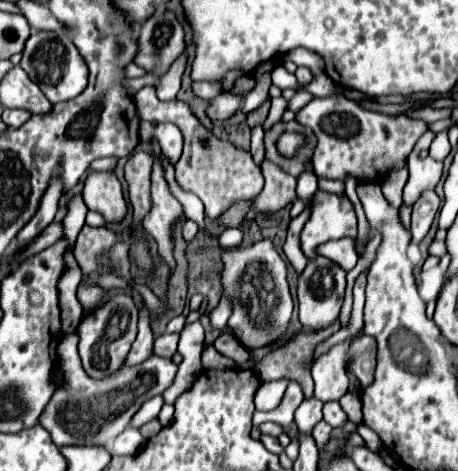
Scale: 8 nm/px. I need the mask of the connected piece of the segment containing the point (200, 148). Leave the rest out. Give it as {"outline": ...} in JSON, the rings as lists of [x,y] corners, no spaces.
{"outline":[[[145,86],[135,96],[137,96],[137,108],[141,108],[141,120],[173,122],[181,128],[185,146],[177,162],[177,182],[181,184],[183,190],[193,192],[201,198],[201,202],[205,204],[205,216],[215,218],[223,210],[223,204],[257,198],[261,194],[263,174],[261,174],[261,168],[253,162],[251,154],[227,140],[215,138],[211,130],[207,130],[201,124],[201,120],[193,114],[187,102],[181,102],[181,100],[161,102],[156,96],[155,86]]]}

